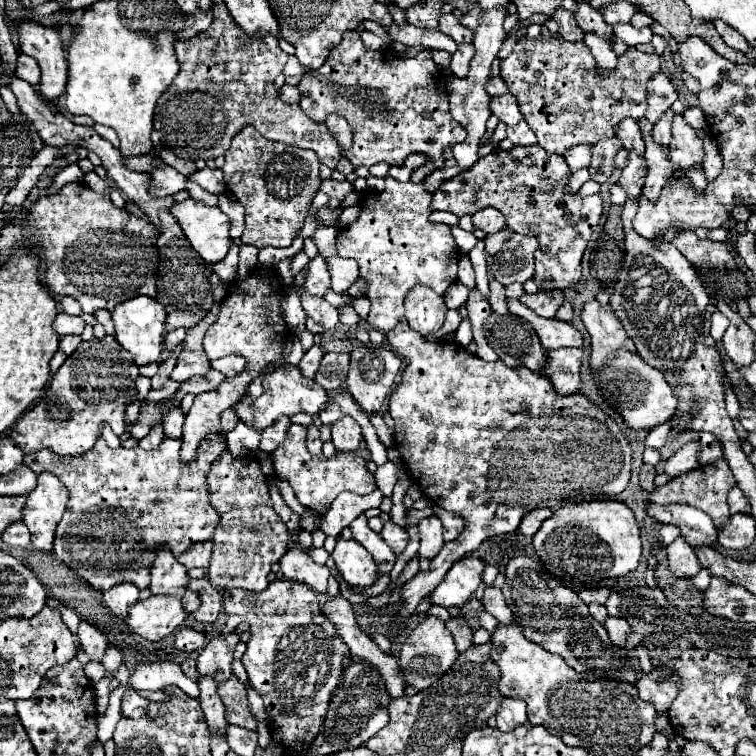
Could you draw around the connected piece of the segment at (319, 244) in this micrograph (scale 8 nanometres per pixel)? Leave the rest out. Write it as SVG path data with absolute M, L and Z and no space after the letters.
M322 226L312 234L312 240L314 240L320 256L328 258L337 254L336 240L338 234L339 230L334 226Z

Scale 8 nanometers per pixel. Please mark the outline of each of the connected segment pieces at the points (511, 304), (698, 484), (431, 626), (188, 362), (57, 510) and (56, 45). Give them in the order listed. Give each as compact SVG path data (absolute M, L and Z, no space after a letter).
M508 300L508 308L512 314L528 320L534 326L534 330L546 350L556 350L556 348L564 348L564 346L580 348L584 342L580 332L568 322L562 322L556 318L540 318L530 308L520 304L518 300Z
M718 458L718 460L714 460L708 466L702 466L702 468L696 468L692 472L686 472L682 476L672 478L668 484L656 488L648 496L648 500L654 502L654 504L660 504L660 506L666 506L666 504L676 502L676 504L688 504L688 506L700 508L702 512L706 512L712 518L714 526L720 530L722 524L728 520L728 502L726 502L726 498L728 498L730 488L734 488L734 486L736 486L736 480L732 472L730 472L726 460L724 458Z
M428 616L410 632L410 636L406 638L406 642L402 646L402 652L400 652L402 676L408 686L424 690L430 684L434 684L438 678L442 678L452 668L456 658L458 658L458 650L456 650L450 630L446 628L446 624L440 618Z
M214 304L212 310L192 328L186 330L186 338L182 342L182 352L178 356L178 362L170 374L170 380L174 382L184 382L190 376L204 376L210 372L210 360L202 348L202 340L210 324L218 316L220 304Z
M42 472L38 476L38 486L28 494L22 510L22 522L28 526L32 544L38 550L50 552L54 548L54 532L62 520L66 502L68 492L62 482L54 474Z
M22 22L18 28L20 50L32 56L42 70L38 94L46 102L56 102L66 86L66 54L62 50L60 30L32 22Z

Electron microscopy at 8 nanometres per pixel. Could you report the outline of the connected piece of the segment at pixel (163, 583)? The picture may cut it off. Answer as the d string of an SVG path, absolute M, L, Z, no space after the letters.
M160 550L156 554L156 558L150 566L150 576L152 576L152 584L150 584L152 594L178 596L188 614L198 610L198 604L200 604L198 594L188 590L190 576L188 576L186 568L174 558L172 552Z

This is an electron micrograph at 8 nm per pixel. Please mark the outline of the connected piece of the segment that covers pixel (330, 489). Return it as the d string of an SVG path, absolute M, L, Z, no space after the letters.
M292 424L286 432L284 442L274 450L274 470L278 476L284 476L290 486L296 492L296 498L300 500L302 506L316 510L320 516L330 508L332 500L344 492L352 490L358 494L368 494L376 488L374 476L366 470L366 460L354 452L338 452L332 458L326 456L314 456L306 448L306 426L302 424Z

